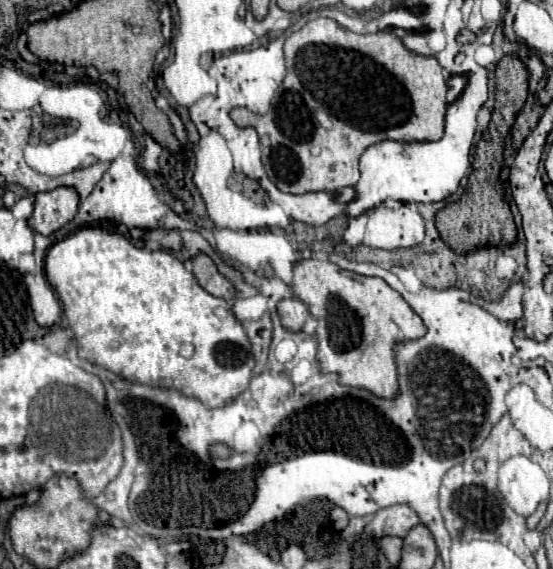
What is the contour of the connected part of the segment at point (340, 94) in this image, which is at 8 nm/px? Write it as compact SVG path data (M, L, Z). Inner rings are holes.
M319 17L319 19L313 19L309 21L303 29L291 33L287 39L285 39L285 63L287 63L287 75L285 75L285 81L283 81L283 93L281 97L275 101L275 105L271 107L271 111L267 115L255 115L243 107L231 111L231 117L233 121L237 123L237 127L253 127L259 135L259 143L261 143L261 149L263 149L263 167L265 167L265 173L267 177L275 183L275 187L283 193L309 193L309 191L337 191L341 187L355 187L355 183L359 181L359 157L361 153L375 145L375 143L381 143L381 141L399 141L399 143L421 143L421 141L437 141L443 137L443 129L445 129L445 109L447 109L447 103L445 103L445 93L447 93L447 83L445 83L445 77L443 77L443 69L441 65L437 63L435 57L419 57L411 51L407 51L401 43L399 37L395 37L393 33L389 31L377 31L377 33L371 33L371 35L357 35L357 33L351 33L343 27L339 27L333 19L327 19L327 17Z

